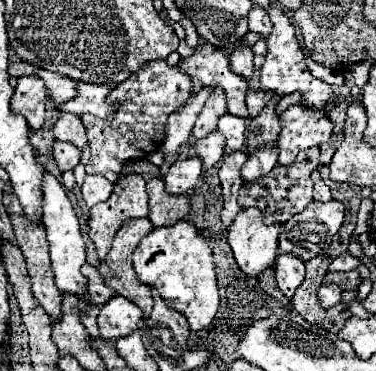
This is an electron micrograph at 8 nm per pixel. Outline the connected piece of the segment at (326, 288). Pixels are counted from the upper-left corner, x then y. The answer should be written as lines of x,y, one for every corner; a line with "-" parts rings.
334,283
332,285
320,285
318,287
318,299
320,299
320,305
324,309
334,307
340,301
340,295
342,295
342,289
336,287

